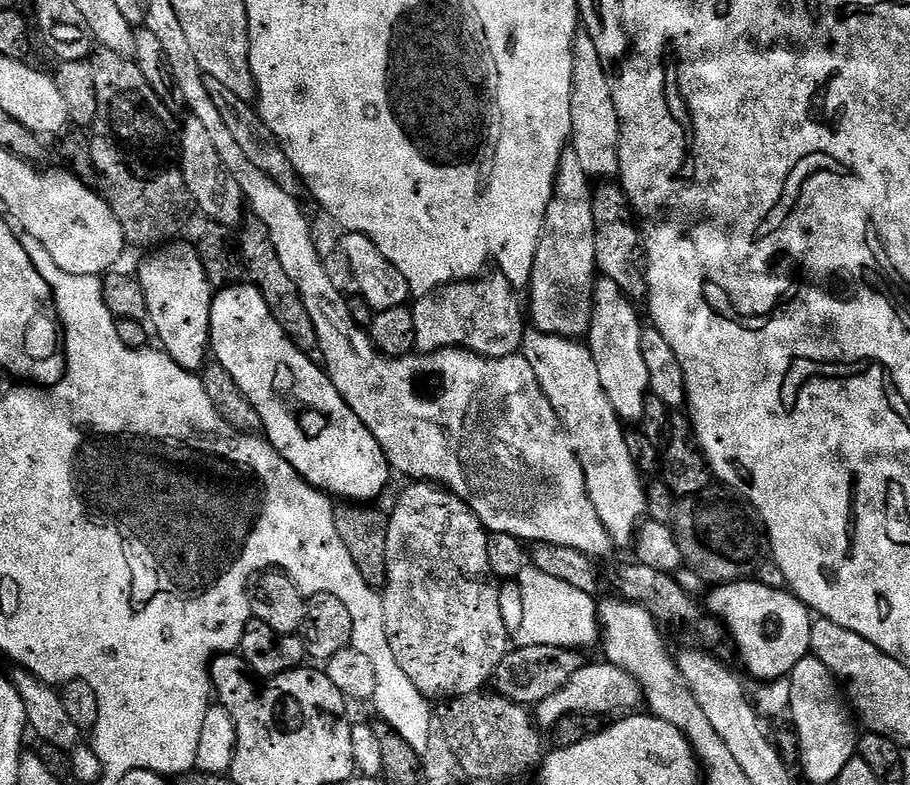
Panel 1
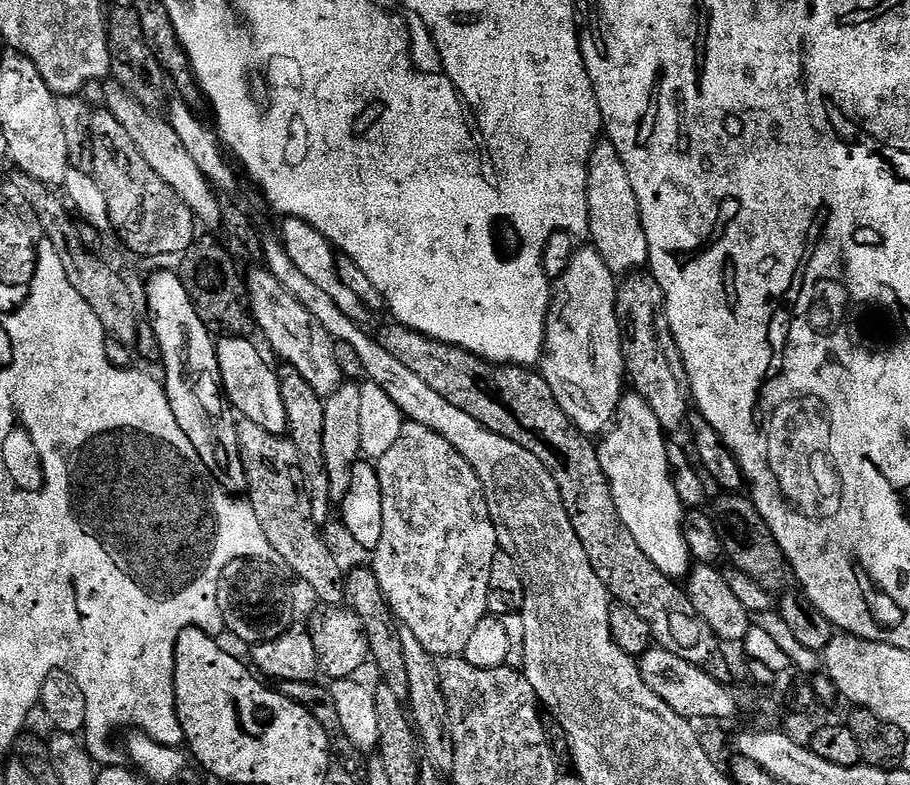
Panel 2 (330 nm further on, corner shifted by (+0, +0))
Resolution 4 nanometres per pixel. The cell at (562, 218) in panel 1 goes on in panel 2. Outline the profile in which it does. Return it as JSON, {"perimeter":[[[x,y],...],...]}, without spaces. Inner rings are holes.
{"perimeter":[[[591,246],[580,248],[572,256],[572,261],[564,268],[564,273],[560,276],[560,281],[555,281],[552,289],[552,301],[548,307],[548,321],[544,327],[544,351],[540,353],[540,362],[538,371],[544,377],[544,381],[550,386],[550,390],[554,394],[556,404],[563,410],[568,420],[573,424],[579,432],[583,432],[585,437],[596,438],[608,431],[610,425],[616,419],[616,408],[620,404],[621,396],[626,392],[626,373],[624,371],[624,351],[620,345],[620,319],[616,313],[616,290],[618,287],[617,277],[613,276],[612,271],[606,262],[602,262],[602,258],[596,253],[596,249]]]}

